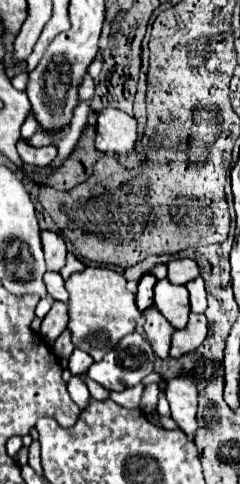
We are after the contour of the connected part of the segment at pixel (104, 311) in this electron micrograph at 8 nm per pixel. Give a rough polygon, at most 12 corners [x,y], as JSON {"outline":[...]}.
{"outline":[[121,273],[65,283],[73,345],[101,361],[141,317]]}

